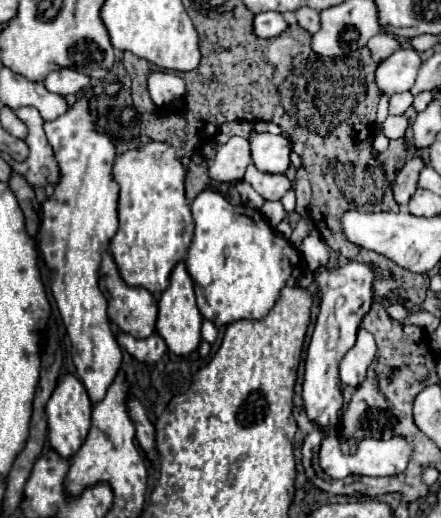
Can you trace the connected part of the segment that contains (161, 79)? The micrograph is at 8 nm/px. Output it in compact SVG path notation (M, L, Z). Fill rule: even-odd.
M153 72L149 76L149 94L151 100L163 108L185 94L185 82L169 72Z

